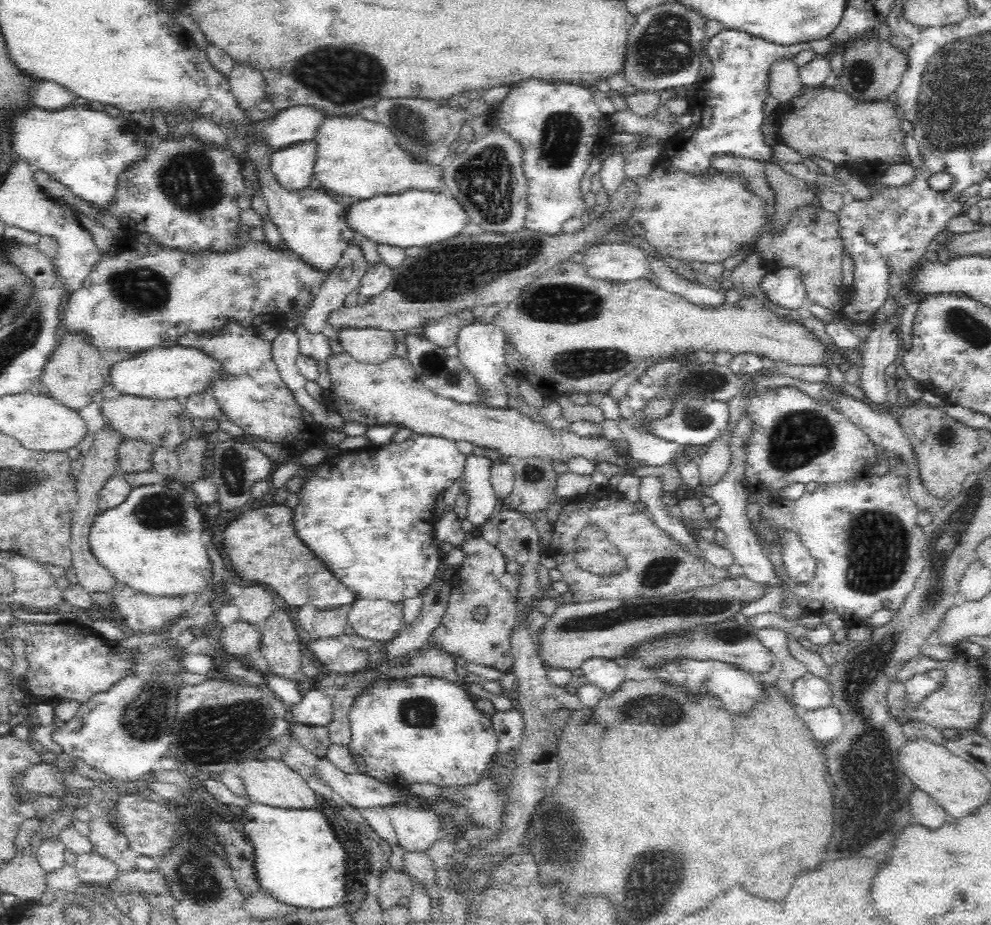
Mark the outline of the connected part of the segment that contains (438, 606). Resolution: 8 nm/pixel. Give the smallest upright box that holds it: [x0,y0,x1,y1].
[384,579,452,662]

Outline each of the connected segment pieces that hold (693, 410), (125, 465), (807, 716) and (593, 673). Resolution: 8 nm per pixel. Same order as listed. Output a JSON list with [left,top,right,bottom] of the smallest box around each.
[[652,398,733,446],[117,439,154,473],[800,705,843,744],[580,658,626,695]]

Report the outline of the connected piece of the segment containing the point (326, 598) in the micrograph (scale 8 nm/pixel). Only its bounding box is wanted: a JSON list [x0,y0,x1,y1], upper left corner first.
[224,503,358,610]

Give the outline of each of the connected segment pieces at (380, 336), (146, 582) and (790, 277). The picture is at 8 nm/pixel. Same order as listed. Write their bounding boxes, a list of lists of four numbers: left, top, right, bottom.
[[337,328,401,365],[89,484,214,599],[759,269,805,310]]

